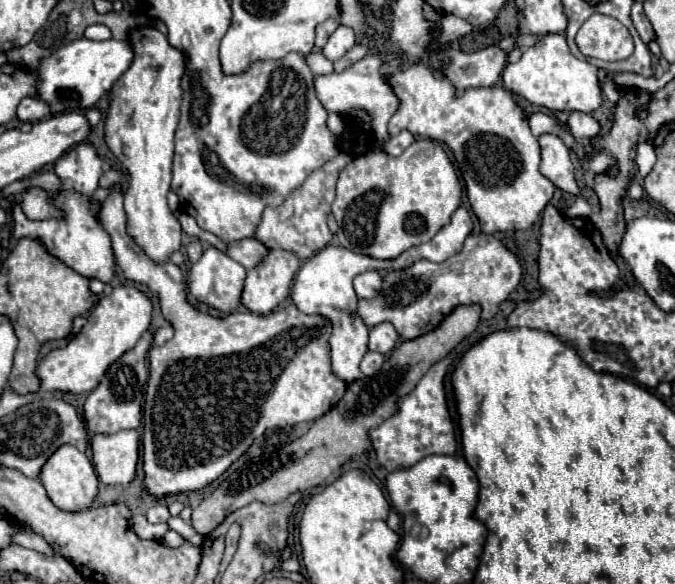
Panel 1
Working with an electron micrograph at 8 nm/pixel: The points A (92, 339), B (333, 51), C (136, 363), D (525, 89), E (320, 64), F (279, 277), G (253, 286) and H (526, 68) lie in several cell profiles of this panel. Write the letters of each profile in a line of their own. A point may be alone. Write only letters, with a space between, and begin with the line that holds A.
A
B
C
D H
E
F G

